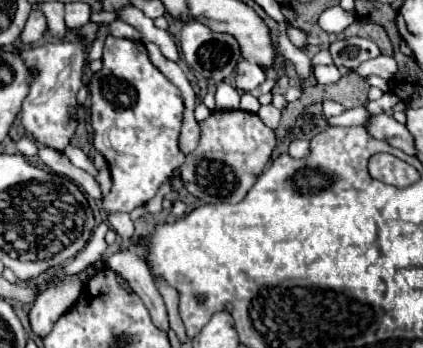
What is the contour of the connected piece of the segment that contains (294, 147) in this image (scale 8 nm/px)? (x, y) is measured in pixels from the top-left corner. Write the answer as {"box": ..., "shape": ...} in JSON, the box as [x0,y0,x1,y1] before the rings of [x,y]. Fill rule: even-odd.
{"box":[289,139,311,159],"shape":[[[293,139],[289,145],[289,155],[303,159],[303,157],[309,157],[309,149],[311,149],[311,145],[307,139]]]}

